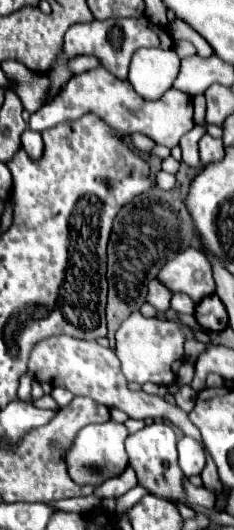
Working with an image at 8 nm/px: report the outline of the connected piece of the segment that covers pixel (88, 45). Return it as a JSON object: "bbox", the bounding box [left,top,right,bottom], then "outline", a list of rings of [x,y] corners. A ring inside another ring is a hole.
{"bbox":[49,16,173,98],"outline":[[[139,16],[139,18],[109,18],[109,20],[93,20],[93,22],[83,22],[83,24],[73,24],[67,34],[65,34],[65,44],[63,44],[63,54],[59,58],[59,64],[57,68],[49,74],[51,82],[53,82],[53,88],[49,92],[49,98],[53,98],[59,88],[71,78],[71,72],[65,68],[65,62],[67,58],[73,58],[77,54],[93,54],[101,60],[101,64],[111,72],[115,74],[117,78],[127,78],[127,70],[129,70],[129,62],[131,62],[131,56],[135,50],[139,48],[153,48],[153,46],[159,46],[159,48],[171,48],[173,46],[173,40],[167,32],[167,28],[159,28],[155,26],[151,20],[147,20],[145,16]]]}

